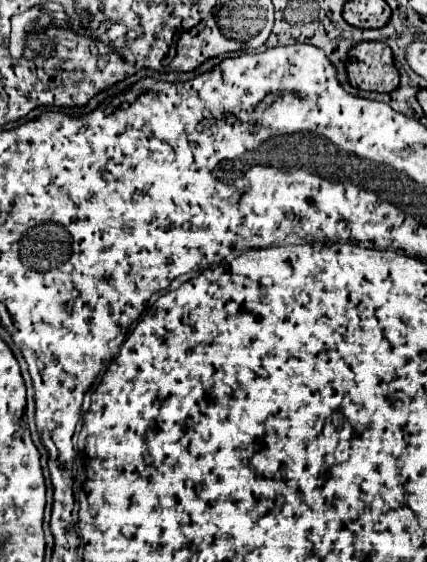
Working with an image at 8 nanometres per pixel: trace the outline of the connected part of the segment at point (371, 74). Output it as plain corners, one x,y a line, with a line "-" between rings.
380,41
356,45
348,53
346,69
350,83
364,91
392,93
400,85
400,75
394,67
392,51

